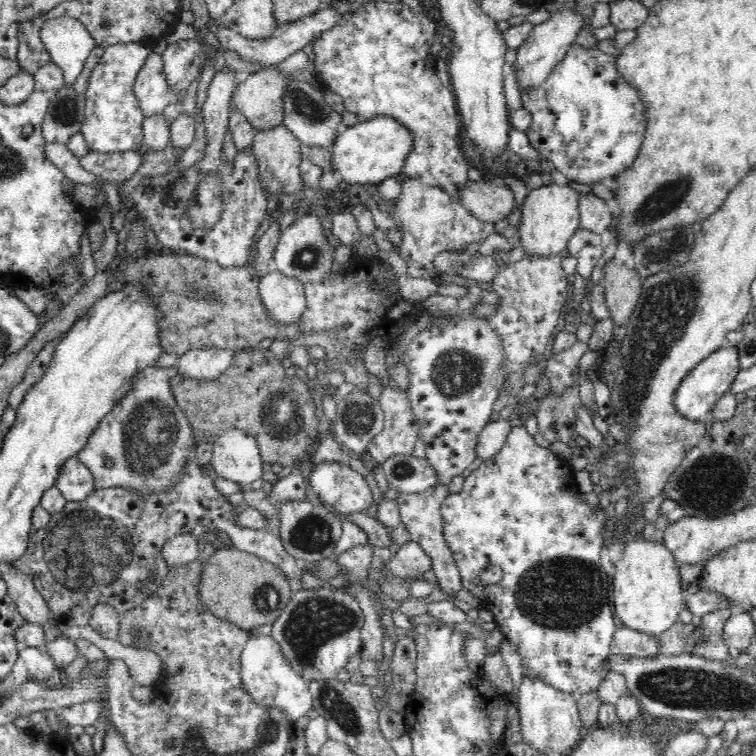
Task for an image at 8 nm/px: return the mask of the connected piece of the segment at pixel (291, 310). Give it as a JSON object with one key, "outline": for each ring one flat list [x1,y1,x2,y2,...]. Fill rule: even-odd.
{"outline":[[272,272,261,278,260,295,268,311,282,322,300,319,306,310,306,289,298,278]]}

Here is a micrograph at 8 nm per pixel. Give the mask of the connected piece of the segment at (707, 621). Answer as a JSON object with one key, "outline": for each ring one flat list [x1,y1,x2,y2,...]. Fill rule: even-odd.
{"outline":[[724,607,702,616,702,621,698,626,702,631,702,642,696,646,696,650,692,653,708,659,720,659,726,663,735,663,723,641,723,629,731,616,730,607]]}

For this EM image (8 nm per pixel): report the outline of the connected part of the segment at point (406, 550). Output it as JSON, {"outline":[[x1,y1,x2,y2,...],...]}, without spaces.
{"outline":[[408,542,400,546,394,557,387,557,385,565,394,576,400,578,414,577,433,569,432,558,422,549,418,542]]}

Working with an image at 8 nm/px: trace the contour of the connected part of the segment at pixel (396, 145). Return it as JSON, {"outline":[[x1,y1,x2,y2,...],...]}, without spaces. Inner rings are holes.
{"outline":[[376,115,368,120,359,120,358,123,349,127,348,131,339,134,334,147,331,148,334,155,334,173,340,180,347,184,376,185,390,176,401,175,402,166,406,166,406,158,415,149,415,132,398,121,392,115]]}

